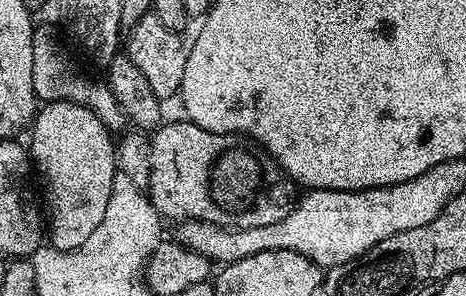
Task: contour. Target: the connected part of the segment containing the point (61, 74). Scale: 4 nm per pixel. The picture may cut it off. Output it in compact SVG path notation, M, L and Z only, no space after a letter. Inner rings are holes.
M37 23L32 29L32 41L34 42L32 81L34 82L34 94L37 101L69 100L89 108L104 123L105 128L109 130L125 127L126 121L122 110L118 106L118 102L114 102L114 94L110 94L107 83L100 81L99 84L98 81L91 80L72 61L71 54L64 49L63 42L56 37L56 32L50 25Z

